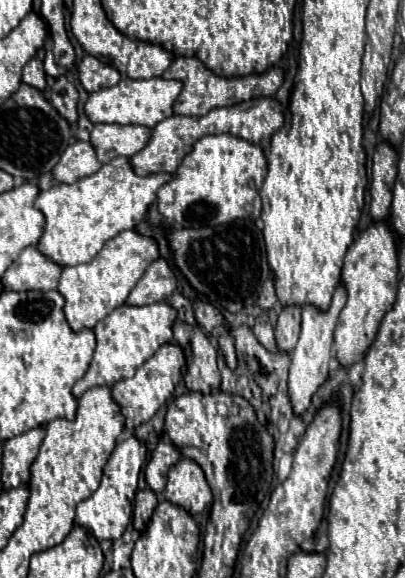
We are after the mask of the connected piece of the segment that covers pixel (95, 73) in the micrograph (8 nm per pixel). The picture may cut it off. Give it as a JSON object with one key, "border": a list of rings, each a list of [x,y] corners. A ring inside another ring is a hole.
{"border":[[[86,55],[78,67],[80,71],[80,81],[82,81],[82,87],[88,91],[88,93],[94,93],[98,89],[104,89],[104,87],[112,87],[116,85],[122,75],[116,67],[112,67],[110,63],[104,63],[92,55]]]}

